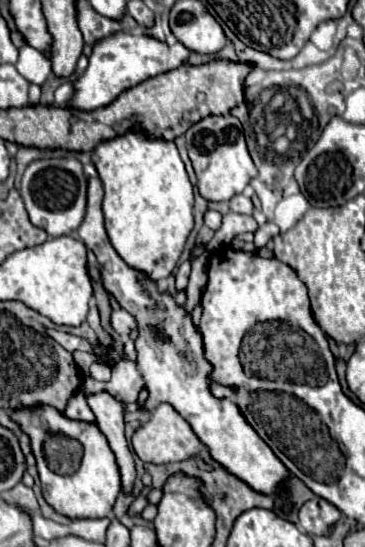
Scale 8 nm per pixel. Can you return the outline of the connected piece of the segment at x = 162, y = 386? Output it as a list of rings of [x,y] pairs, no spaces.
[[[90,178],[88,210],[82,226],[78,228],[78,236],[96,254],[96,260],[100,264],[102,286],[106,288],[106,292],[112,294],[118,300],[118,304],[136,318],[138,324],[136,360],[112,366],[112,376],[108,382],[98,382],[94,378],[88,378],[80,392],[84,396],[96,392],[108,392],[112,398],[118,398],[118,402],[130,404],[130,402],[138,402],[138,394],[146,388],[148,398],[142,404],[144,410],[152,412],[162,402],[172,404],[174,410],[178,410],[178,414],[192,426],[194,434],[202,440],[202,444],[206,444],[210,456],[216,462],[220,462],[228,472],[244,480],[256,492],[272,494],[276,486],[288,478],[286,466],[276,458],[270,446],[246,422],[246,418],[242,416],[242,412],[232,400],[212,396],[208,384],[210,362],[206,362],[204,356],[200,330],[192,324],[192,316],[184,310],[184,306],[178,306],[168,292],[160,292],[158,284],[152,278],[148,278],[148,274],[130,268],[112,248],[104,230],[102,198],[104,198],[104,190],[100,180]]]

